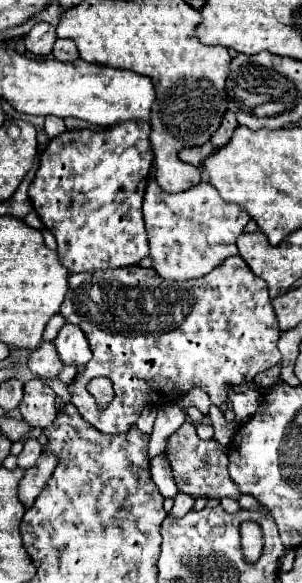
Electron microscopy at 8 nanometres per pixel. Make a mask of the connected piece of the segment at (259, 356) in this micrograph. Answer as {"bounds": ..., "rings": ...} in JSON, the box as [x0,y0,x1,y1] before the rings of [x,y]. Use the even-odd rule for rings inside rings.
{"bounds":[60,256,280,434],"rings":[[[240,256],[228,258],[208,276],[186,282],[162,280],[154,270],[139,265],[70,274],[68,292],[60,314],[66,318],[66,322],[82,328],[94,354],[86,364],[86,370],[78,372],[68,386],[72,404],[80,416],[88,420],[88,424],[104,434],[128,432],[146,406],[174,404],[194,386],[202,388],[212,398],[212,404],[220,406],[228,400],[228,386],[234,388],[248,384],[256,374],[280,362],[280,352],[276,346],[280,330],[276,326],[276,314],[272,310],[268,288],[264,280],[254,276]],[[96,376],[110,378],[114,386],[114,400],[106,408],[100,408],[86,390],[86,384]]]}

